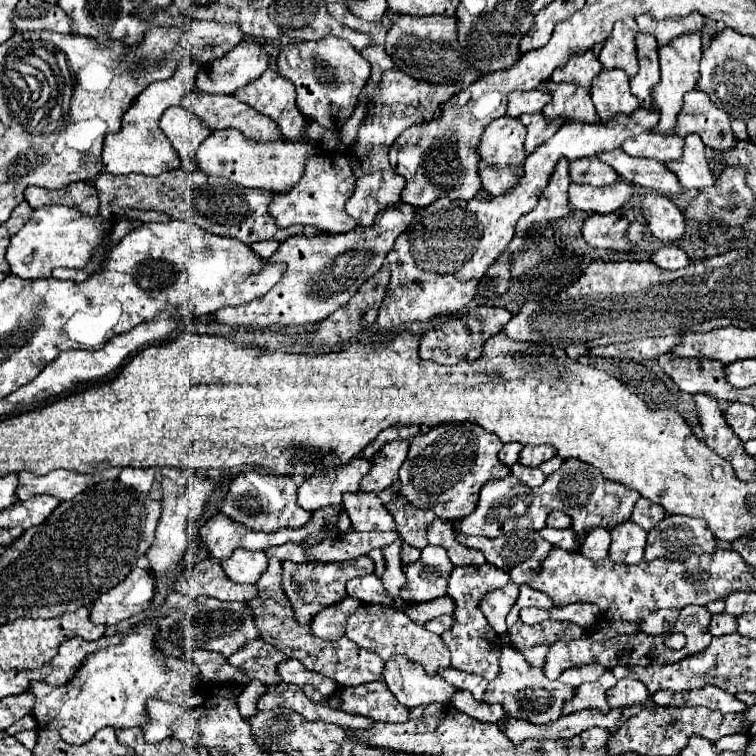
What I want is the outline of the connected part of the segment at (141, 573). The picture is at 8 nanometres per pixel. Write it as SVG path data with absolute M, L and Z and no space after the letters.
M134 567L122 583L114 585L94 601L90 619L94 623L114 625L146 611L154 597L154 583L156 575L150 569Z

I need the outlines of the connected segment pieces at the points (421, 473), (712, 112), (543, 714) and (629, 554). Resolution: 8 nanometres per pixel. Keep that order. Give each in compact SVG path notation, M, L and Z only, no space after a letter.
M474 423L438 425L430 433L412 439L408 457L400 467L400 493L414 507L434 511L444 521L462 519L474 511L480 487L486 481L502 479L510 473L498 461L500 449L502 441Z
M700 91L686 93L684 109L678 117L678 133L696 133L714 151L730 151L738 143L730 129L730 117L714 107L706 95L702 97Z
M504 645L502 655L500 655L500 673L494 681L490 681L484 701L500 703L508 717L526 719L528 723L534 723L534 725L544 725L544 723L552 723L560 717L562 705L568 699L572 699L572 695L574 695L572 687L566 687L560 681L546 679L546 675L538 667L530 665L522 653L514 651L510 645Z
M634 521L614 527L614 531L610 531L612 543L608 557L614 559L614 563L626 563L626 565L640 563L644 555L646 535L648 533L642 531L642 527L638 527Z

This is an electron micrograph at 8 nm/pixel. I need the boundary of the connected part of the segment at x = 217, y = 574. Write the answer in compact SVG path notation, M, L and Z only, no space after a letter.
M206 559L192 565L180 575L178 585L174 587L178 587L178 591L184 593L188 599L206 595L222 601L250 601L254 599L254 595L258 595L256 585L230 581L222 573L218 559Z

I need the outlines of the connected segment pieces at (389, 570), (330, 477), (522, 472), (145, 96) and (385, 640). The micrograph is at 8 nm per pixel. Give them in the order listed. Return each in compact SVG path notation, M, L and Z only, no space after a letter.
M396 541L396 543L392 543L390 547L384 549L386 571L384 571L382 583L384 583L386 591L394 597L394 603L396 603L400 609L404 609L408 603L402 601L400 595L398 595L398 591L406 585L406 579L404 579L402 569L400 569L400 565L402 565L402 563L400 563L400 545L402 545L402 541Z
M354 457L350 463L314 471L298 487L298 505L308 511L316 511L326 505L340 505L342 493L354 493L360 489L360 479L370 471L370 463L372 459Z
M516 463L516 465L512 467L512 473L514 473L522 483L526 483L528 487L538 487L538 485L542 485L542 483L546 481L546 477L542 475L540 469L526 469L526 467L522 467L520 463Z
M186 59L182 63L182 69L176 71L174 77L166 81L156 81L148 85L132 103L132 107L126 111L122 119L122 129L118 133L112 133L104 139L104 151L102 151L102 169L108 173L124 175L124 173L142 173L142 175L160 175L170 169L180 167L178 153L174 151L170 139L164 135L164 131L158 127L158 121L162 113L172 107L180 105L182 95L186 95L190 89L194 89L198 67L192 59Z
M360 605L346 623L346 637L360 647L366 647L368 651L374 651L384 661L390 659L390 655L406 655L408 659L420 661L424 671L428 675L438 675L440 669L450 667L450 651L446 651L446 645L438 635L430 635L422 625L416 625L404 615L402 611L394 611L390 607L382 605Z

